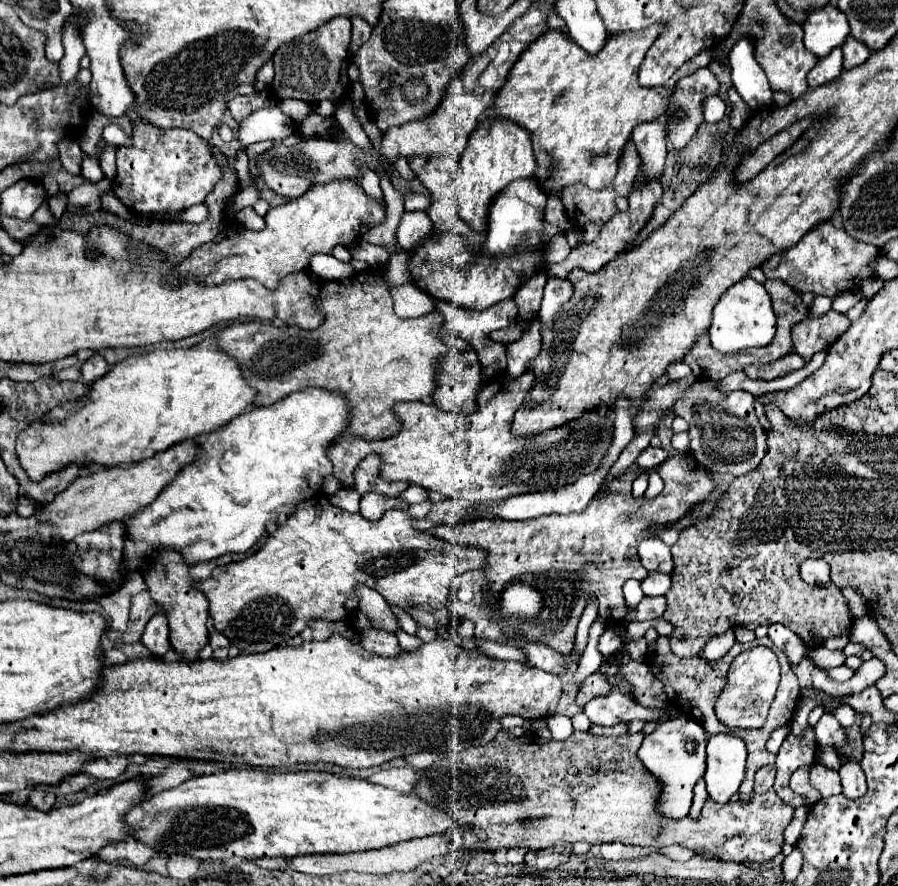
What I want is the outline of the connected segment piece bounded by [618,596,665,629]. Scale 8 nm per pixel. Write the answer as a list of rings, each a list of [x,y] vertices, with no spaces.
[[[643,596],[643,600],[637,604],[637,608],[631,611],[627,609],[627,616],[625,619],[618,623],[619,629],[622,624],[628,621],[643,622],[646,620],[655,620],[659,616],[663,616],[665,612],[665,596]]]

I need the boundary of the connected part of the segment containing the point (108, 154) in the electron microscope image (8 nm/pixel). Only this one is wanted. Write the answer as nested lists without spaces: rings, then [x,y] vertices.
[[[107,144],[107,146],[103,148],[101,158],[99,158],[101,170],[103,170],[103,174],[105,174],[109,180],[113,180],[113,178],[115,178],[115,172],[117,172],[117,168],[115,168],[115,152],[117,152],[117,148],[111,146],[111,144]]]

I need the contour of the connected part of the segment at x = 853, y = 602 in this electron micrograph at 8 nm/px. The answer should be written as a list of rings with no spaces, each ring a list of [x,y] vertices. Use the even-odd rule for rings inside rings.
[[[843,588],[843,596],[849,600],[849,608],[851,608],[851,614],[855,618],[859,616],[865,616],[867,612],[867,598],[863,594],[859,594],[855,588]]]

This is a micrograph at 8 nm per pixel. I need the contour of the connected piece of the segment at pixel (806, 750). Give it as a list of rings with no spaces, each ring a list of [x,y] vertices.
[[[807,726],[801,736],[795,736],[789,732],[787,740],[781,744],[781,750],[777,754],[777,778],[775,778],[775,792],[781,796],[785,804],[791,804],[793,808],[809,806],[807,798],[801,794],[795,794],[789,788],[789,776],[803,766],[811,766],[817,760],[817,740],[813,726]]]

